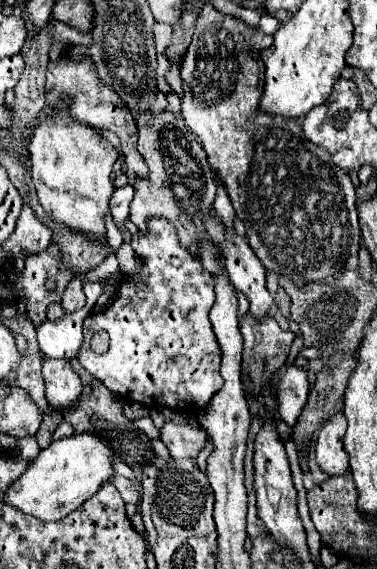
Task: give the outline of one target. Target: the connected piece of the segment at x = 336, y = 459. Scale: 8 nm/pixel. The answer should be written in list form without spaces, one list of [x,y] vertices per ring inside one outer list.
[[[334,414],[318,434],[316,440],[316,462],[328,476],[342,476],[348,472],[348,454],[342,446],[346,432],[346,416]]]

